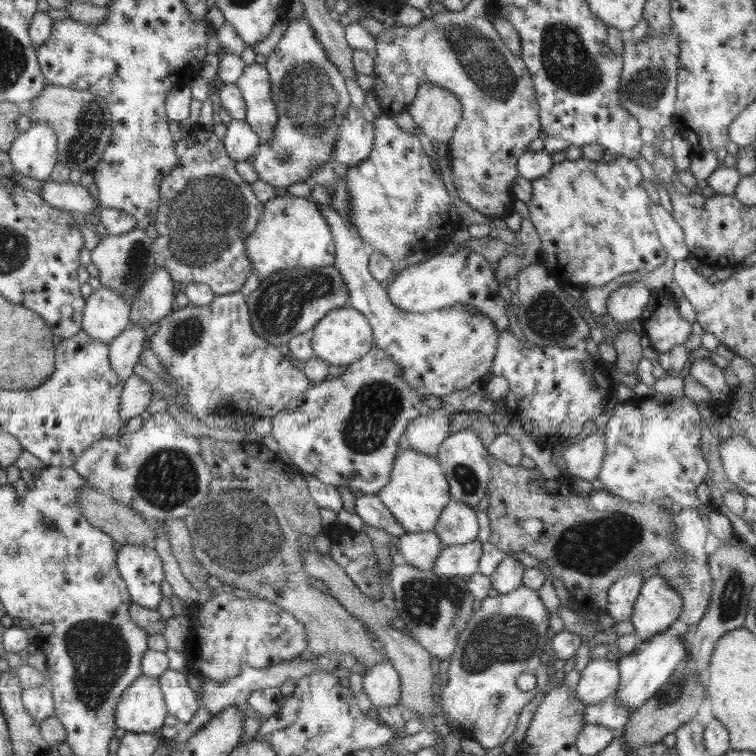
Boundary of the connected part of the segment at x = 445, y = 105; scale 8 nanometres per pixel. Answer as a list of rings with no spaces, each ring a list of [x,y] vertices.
[[[429,82],[420,85],[408,111],[417,126],[416,133],[428,136],[436,145],[448,144],[462,120],[462,103],[458,97]]]

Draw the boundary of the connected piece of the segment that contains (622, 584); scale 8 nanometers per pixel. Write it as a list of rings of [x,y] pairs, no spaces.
[[[642,572],[632,573],[616,580],[607,594],[607,610],[604,613],[614,618],[616,623],[631,620],[633,604],[644,584]]]

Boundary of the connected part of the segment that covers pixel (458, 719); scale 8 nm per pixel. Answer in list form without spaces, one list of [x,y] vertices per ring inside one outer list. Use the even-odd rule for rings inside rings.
[[[520,586],[516,591],[486,597],[479,610],[473,612],[466,628],[460,633],[455,651],[451,654],[448,683],[438,691],[440,712],[465,736],[475,739],[484,748],[496,748],[512,736],[518,724],[522,708],[536,694],[549,687],[552,668],[549,659],[550,637],[548,636],[549,614],[536,590]],[[523,672],[536,676],[537,685],[530,691],[522,691],[516,686],[516,678]]]

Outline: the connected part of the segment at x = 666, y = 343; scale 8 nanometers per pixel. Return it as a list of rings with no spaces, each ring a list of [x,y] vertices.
[[[652,290],[651,299],[640,318],[651,347],[664,353],[685,344],[691,334],[691,323],[680,315],[677,300],[670,290]]]

